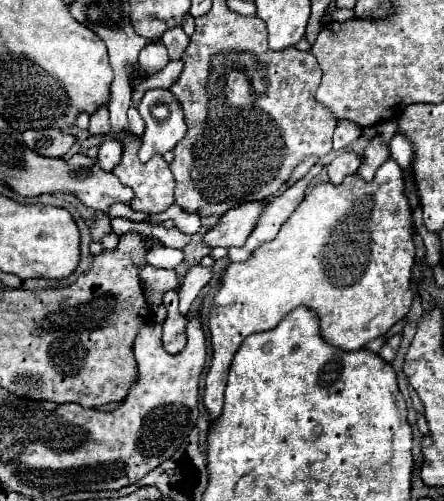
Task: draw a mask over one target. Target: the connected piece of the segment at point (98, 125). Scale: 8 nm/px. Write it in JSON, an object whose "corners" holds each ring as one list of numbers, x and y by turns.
{"corners":[[100,107,100,111,96,111,96,115,90,117,90,129,92,135,108,135,110,133,110,123,108,123,108,109]]}

